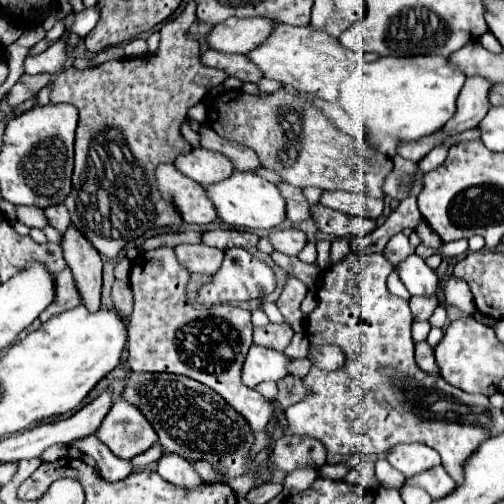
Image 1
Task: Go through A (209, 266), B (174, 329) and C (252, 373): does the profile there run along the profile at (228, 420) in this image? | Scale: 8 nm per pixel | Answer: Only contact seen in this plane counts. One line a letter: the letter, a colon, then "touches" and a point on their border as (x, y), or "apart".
A: apart
B: touches (205, 386)
C: apart

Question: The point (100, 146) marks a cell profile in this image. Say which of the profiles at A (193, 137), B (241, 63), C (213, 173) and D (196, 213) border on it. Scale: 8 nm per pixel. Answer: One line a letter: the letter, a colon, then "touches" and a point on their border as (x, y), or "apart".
A: touches (182, 134)
B: touches (213, 66)
C: touches (182, 154)
D: touches (161, 193)

